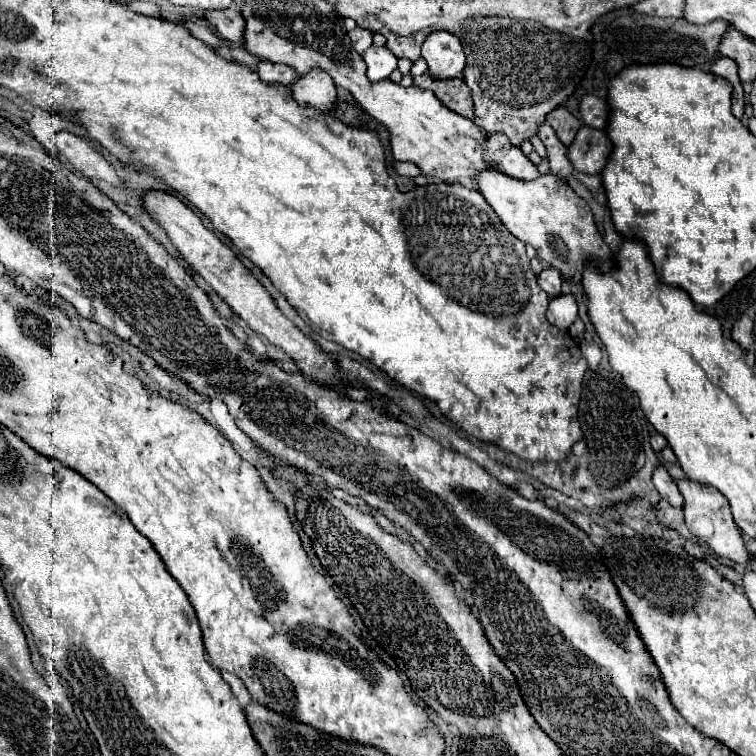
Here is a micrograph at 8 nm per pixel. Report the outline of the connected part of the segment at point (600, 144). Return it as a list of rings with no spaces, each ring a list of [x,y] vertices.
[[[583,126],[575,136],[575,142],[569,146],[567,158],[577,172],[599,174],[607,164],[609,152],[611,152],[611,142],[605,130]]]

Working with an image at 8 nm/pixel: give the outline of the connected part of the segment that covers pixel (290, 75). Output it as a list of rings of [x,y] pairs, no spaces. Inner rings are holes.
[[[261,60],[257,64],[257,74],[263,82],[269,82],[269,84],[289,86],[297,80],[297,74],[295,74],[295,70],[291,70],[291,66],[269,62],[269,60]]]

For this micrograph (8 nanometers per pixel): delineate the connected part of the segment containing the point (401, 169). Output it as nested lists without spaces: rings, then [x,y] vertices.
[[[394,162],[394,168],[396,169],[397,173],[400,175],[404,175],[406,177],[414,178],[420,175],[420,170],[415,166],[415,164],[411,162]]]

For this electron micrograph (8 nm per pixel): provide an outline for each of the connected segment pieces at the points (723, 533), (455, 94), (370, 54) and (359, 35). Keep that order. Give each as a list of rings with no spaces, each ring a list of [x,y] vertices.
[[[677,480],[677,486],[679,486],[679,492],[683,494],[685,498],[685,522],[691,530],[691,534],[705,542],[717,556],[723,556],[723,558],[729,558],[733,562],[739,562],[739,564],[745,564],[751,556],[749,552],[745,550],[745,542],[743,542],[743,536],[741,536],[741,530],[735,526],[733,518],[731,518],[731,510],[727,506],[727,498],[723,498],[723,494],[719,494],[713,486],[703,486],[701,482],[691,482],[691,480]]]
[[[427,74],[423,76],[415,76],[413,80],[415,86],[419,88],[429,88],[435,92],[435,96],[443,102],[443,106],[447,106],[449,110],[457,112],[459,116],[465,118],[473,118],[473,100],[471,100],[471,88],[461,80],[461,78],[453,78],[453,80],[439,80],[439,78],[431,78]]]
[[[371,46],[365,54],[363,60],[367,64],[367,78],[371,82],[379,82],[389,78],[389,74],[397,68],[397,56],[385,48],[385,46]]]
[[[357,26],[357,28],[349,30],[349,38],[351,38],[351,42],[353,42],[353,48],[355,48],[359,54],[363,54],[363,52],[371,46],[371,42],[373,42],[373,32]]]

